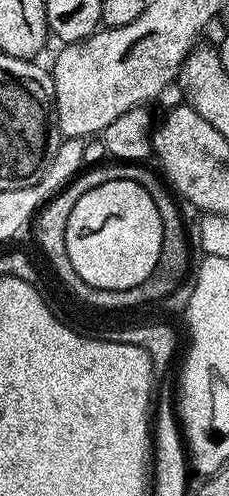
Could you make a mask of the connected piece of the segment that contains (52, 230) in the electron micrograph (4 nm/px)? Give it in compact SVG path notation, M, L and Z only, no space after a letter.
M120 161L117 163L97 164L96 167L100 171L108 171L108 175L104 175L104 179L100 179L100 185L104 185L107 181L130 180L142 185L150 197L153 198L162 222L162 252L159 254L158 265L155 266L154 273L146 281L138 286L131 287L129 290L106 290L86 285L82 281L82 277L78 277L78 273L75 272L74 265L71 264L69 254L66 251L65 229L66 223L69 221L69 213L67 211L56 211L56 204L51 201L37 212L32 221L34 237L41 251L48 259L57 277L82 302L92 307L100 309L132 307L156 294L157 298L163 299L187 278L186 273L190 265L190 254L192 254L192 248L188 244L188 235L185 233L184 219L180 213L181 206L178 204L177 198L171 193L167 184L158 175L156 177L150 170L144 168L143 164Z

